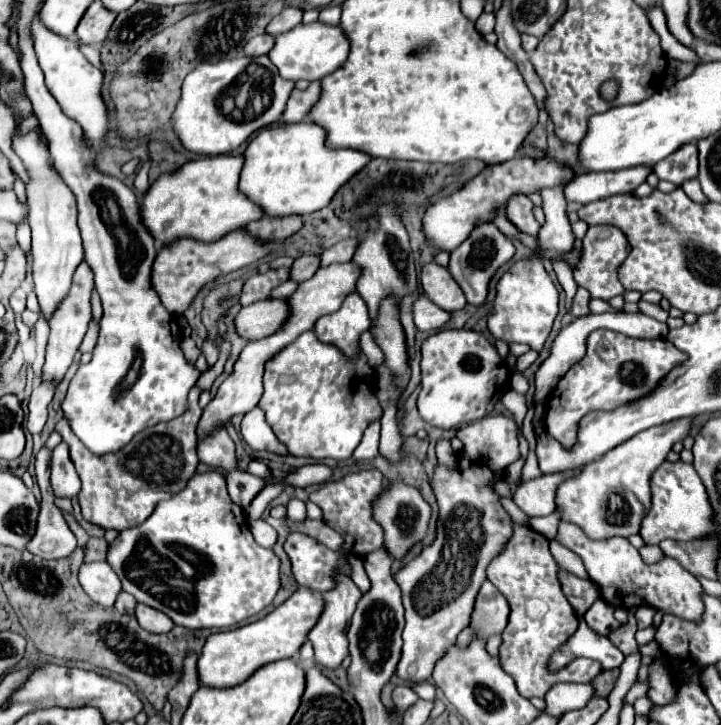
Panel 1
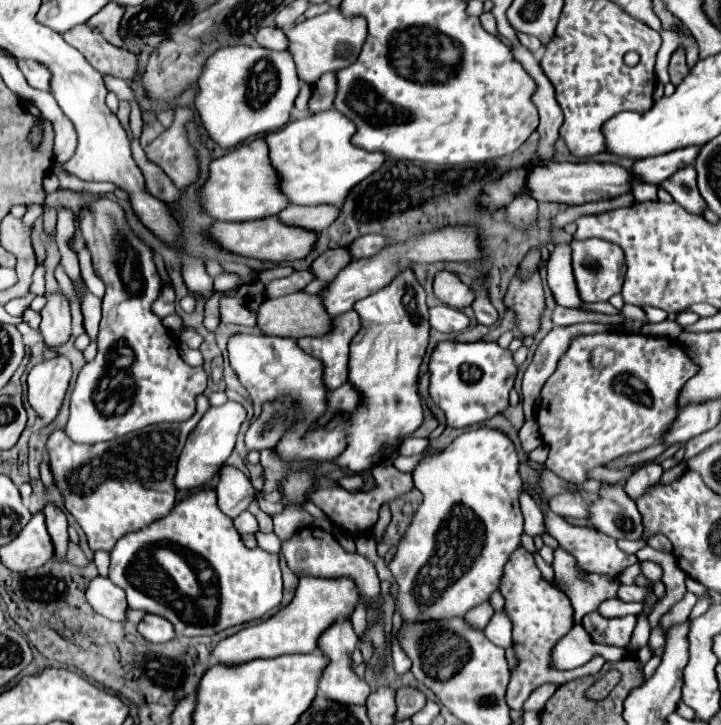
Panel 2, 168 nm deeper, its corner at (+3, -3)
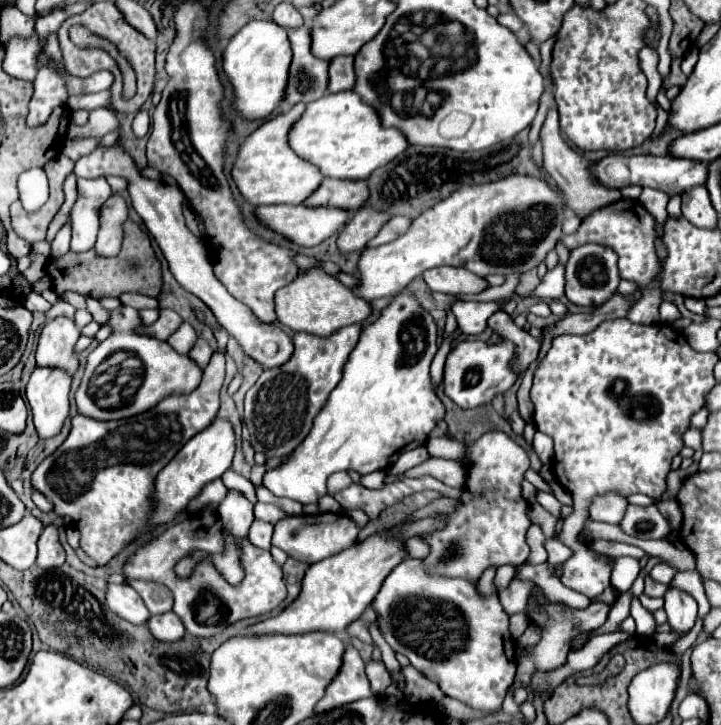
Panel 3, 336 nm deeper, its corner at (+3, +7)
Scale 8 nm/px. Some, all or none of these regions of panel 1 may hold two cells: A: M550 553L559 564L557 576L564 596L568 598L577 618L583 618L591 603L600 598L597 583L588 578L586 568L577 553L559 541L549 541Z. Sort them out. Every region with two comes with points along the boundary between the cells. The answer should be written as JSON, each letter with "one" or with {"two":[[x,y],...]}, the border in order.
{"A":{"two":[[559,566],[561,565],[577,576],[587,578]]}}

